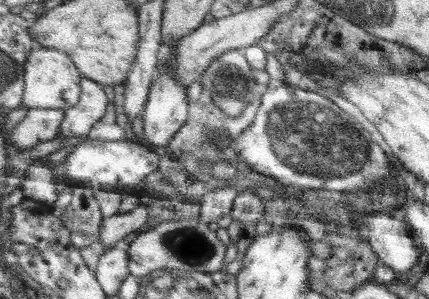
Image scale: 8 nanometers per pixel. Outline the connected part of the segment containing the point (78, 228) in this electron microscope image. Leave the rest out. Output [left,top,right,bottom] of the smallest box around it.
[61,185,101,251]

